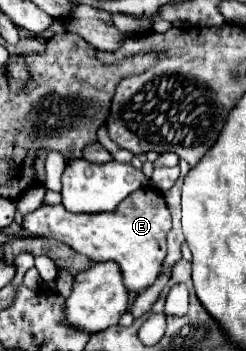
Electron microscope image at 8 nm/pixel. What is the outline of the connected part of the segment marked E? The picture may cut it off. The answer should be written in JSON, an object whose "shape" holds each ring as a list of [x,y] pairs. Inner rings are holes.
{"shape":[[[142,188],[140,192],[128,196],[128,200],[124,200],[116,212],[70,214],[62,204],[58,204],[40,206],[36,212],[24,216],[24,230],[36,236],[60,240],[92,262],[116,262],[122,272],[126,290],[136,294],[150,288],[162,272],[162,262],[166,258],[166,234],[170,226],[172,222],[168,206],[162,194],[152,188]]]}

